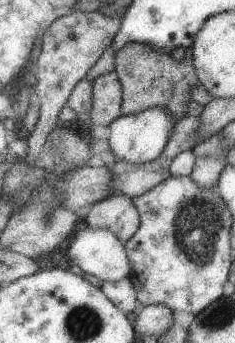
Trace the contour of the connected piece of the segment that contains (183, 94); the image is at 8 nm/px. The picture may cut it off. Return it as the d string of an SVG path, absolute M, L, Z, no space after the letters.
M139 42L125 44L115 56L115 69L122 84L121 115L161 106L163 110L169 110L175 120L186 117L187 106L192 100L191 90L198 85L195 66L190 56L176 60L167 50L151 50L149 46Z

